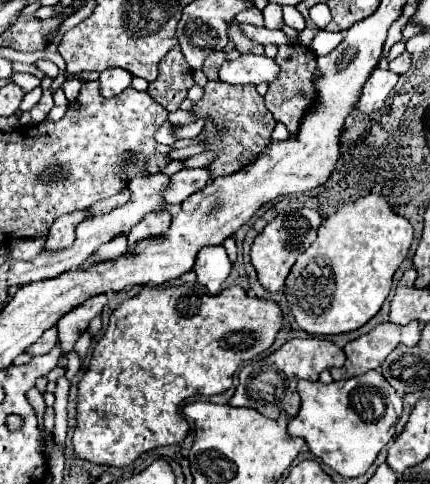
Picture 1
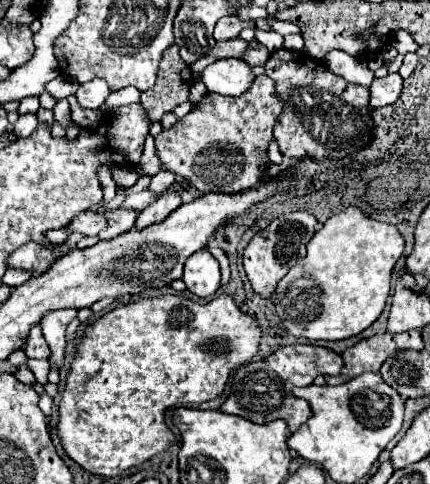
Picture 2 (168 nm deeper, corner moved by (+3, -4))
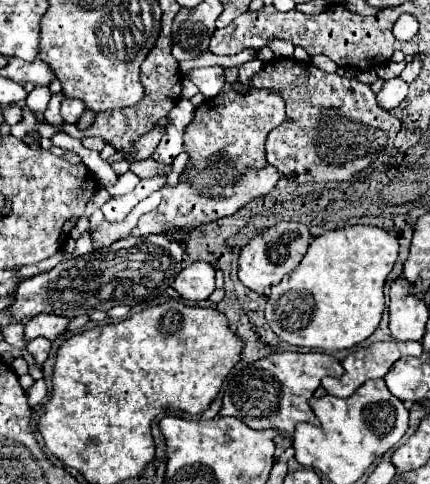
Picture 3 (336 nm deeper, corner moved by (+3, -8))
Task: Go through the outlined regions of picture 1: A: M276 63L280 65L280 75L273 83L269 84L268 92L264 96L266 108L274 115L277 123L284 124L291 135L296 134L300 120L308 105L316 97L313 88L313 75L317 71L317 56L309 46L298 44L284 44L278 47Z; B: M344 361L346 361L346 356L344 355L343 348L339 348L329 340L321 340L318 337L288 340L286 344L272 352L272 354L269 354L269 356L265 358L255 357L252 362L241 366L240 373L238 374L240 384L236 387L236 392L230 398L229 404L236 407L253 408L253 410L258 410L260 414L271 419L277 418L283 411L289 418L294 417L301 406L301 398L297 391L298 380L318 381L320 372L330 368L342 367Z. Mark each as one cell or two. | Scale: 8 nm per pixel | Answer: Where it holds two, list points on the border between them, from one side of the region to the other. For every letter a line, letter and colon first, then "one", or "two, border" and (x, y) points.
A: one
B: one

